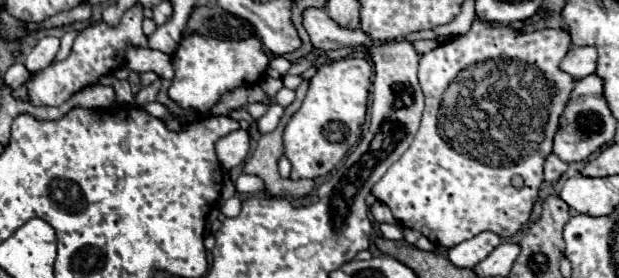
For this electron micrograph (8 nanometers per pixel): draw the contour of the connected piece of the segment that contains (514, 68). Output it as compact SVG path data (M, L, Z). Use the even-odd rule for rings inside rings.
M475 18L473 26L467 34L455 36L453 40L449 40L445 44L439 44L429 54L423 54L421 60L419 60L419 84L421 84L423 94L425 94L425 110L423 110L423 118L421 118L421 128L419 128L413 144L407 148L407 152L385 172L385 176L373 186L371 194L381 204L389 206L389 210L393 212L393 216L401 224L421 232L423 236L427 236L439 248L451 248L451 246L455 246L463 240L469 240L469 238L473 238L475 234L481 234L481 232L495 232L501 238L509 238L515 232L519 232L519 228L529 220L531 210L537 202L537 192L539 192L539 186L543 182L543 162L551 154L551 146L553 146L551 142L553 142L553 136L557 132L559 116L563 114L563 108L567 106L571 88L575 84L573 76L559 70L559 64L561 64L565 52L569 50L569 46L571 46L571 38L565 30L545 28L545 30L535 30L531 34L519 34L513 28L489 26L487 22ZM515 174L523 176L523 180L525 180L525 186L521 190L511 186L511 178Z

